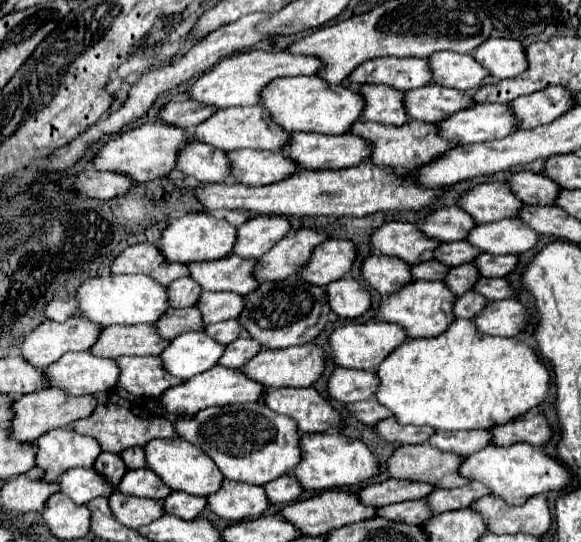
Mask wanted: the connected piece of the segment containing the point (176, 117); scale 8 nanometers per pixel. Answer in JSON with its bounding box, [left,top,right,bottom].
[158,100,216,130]

